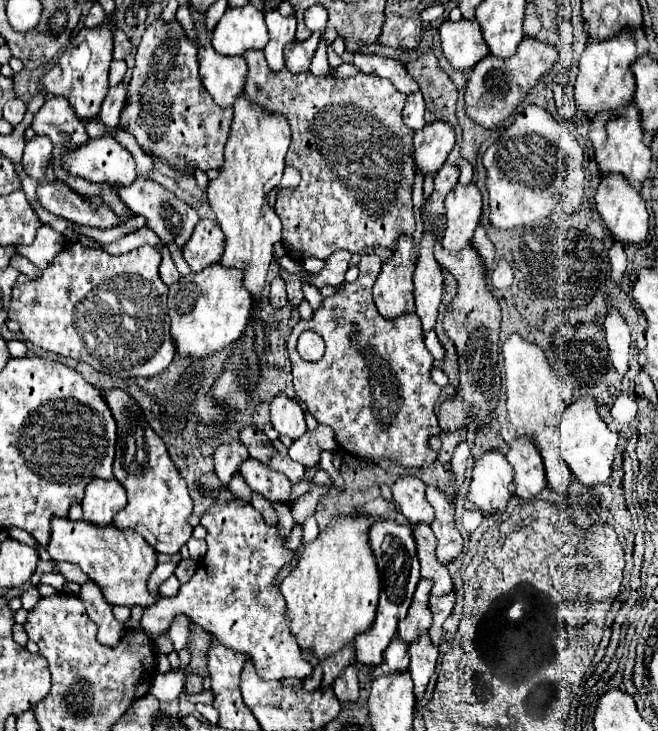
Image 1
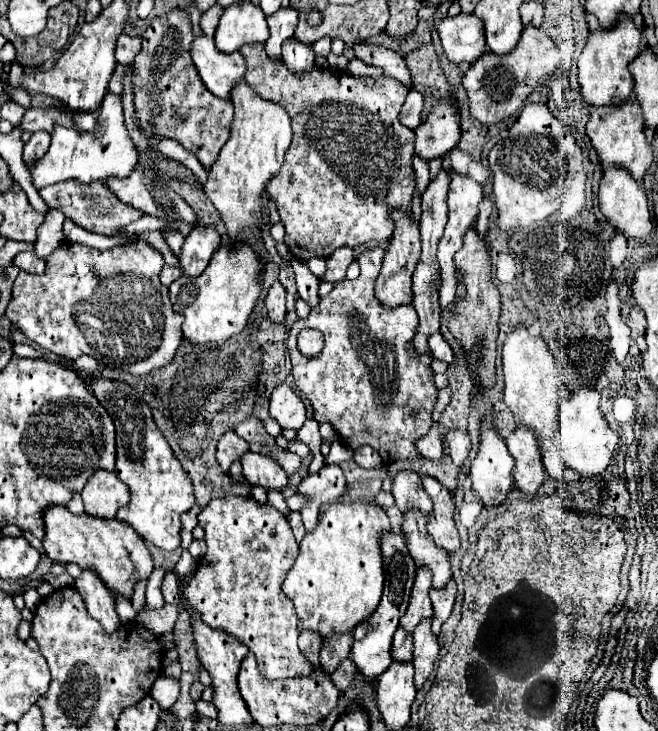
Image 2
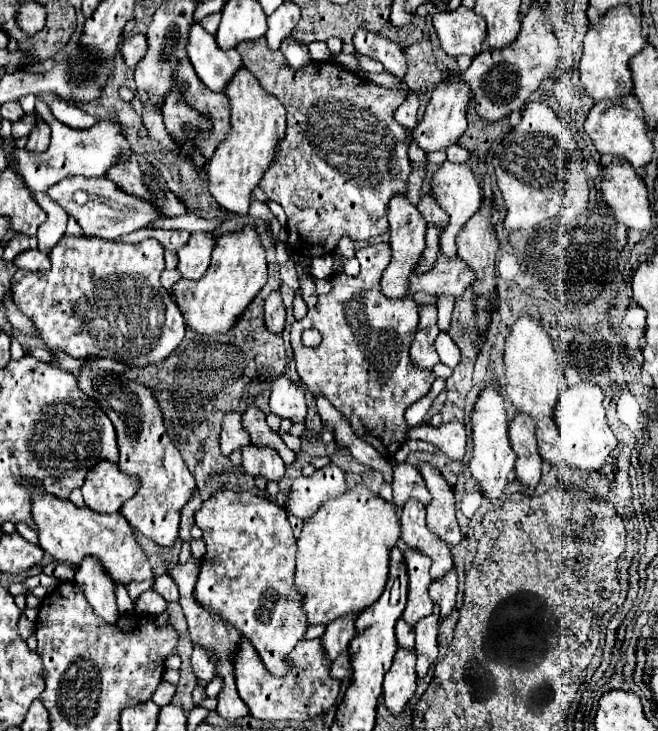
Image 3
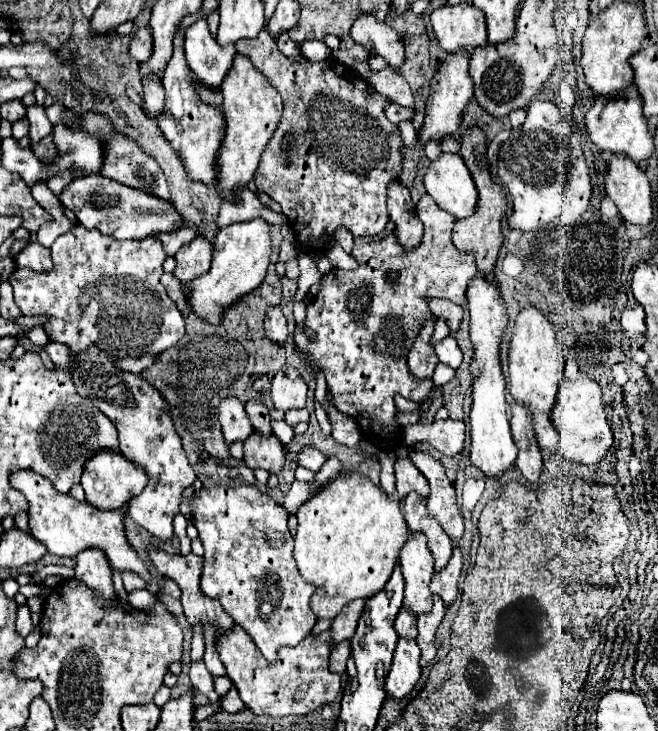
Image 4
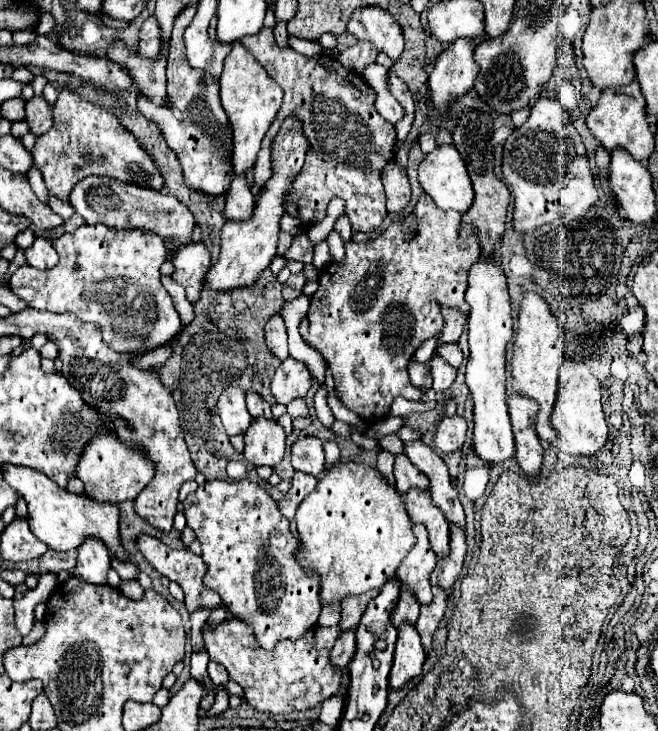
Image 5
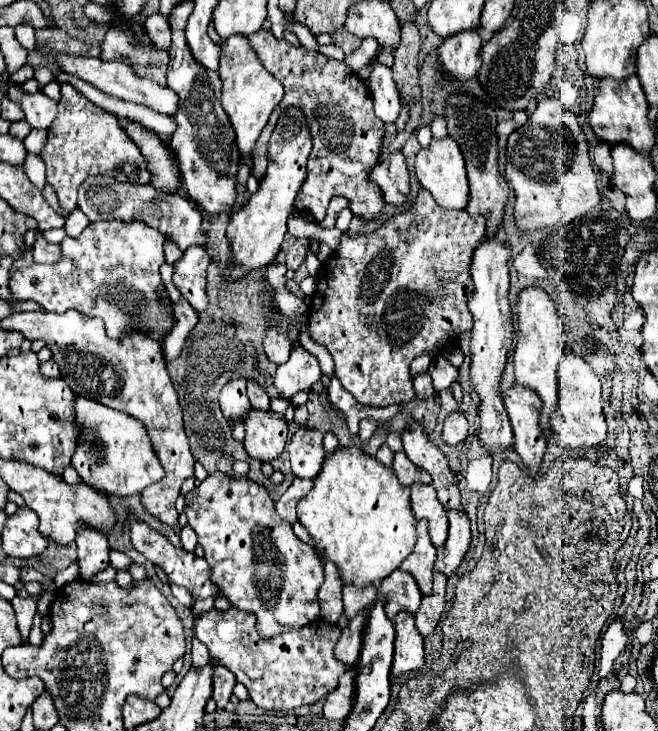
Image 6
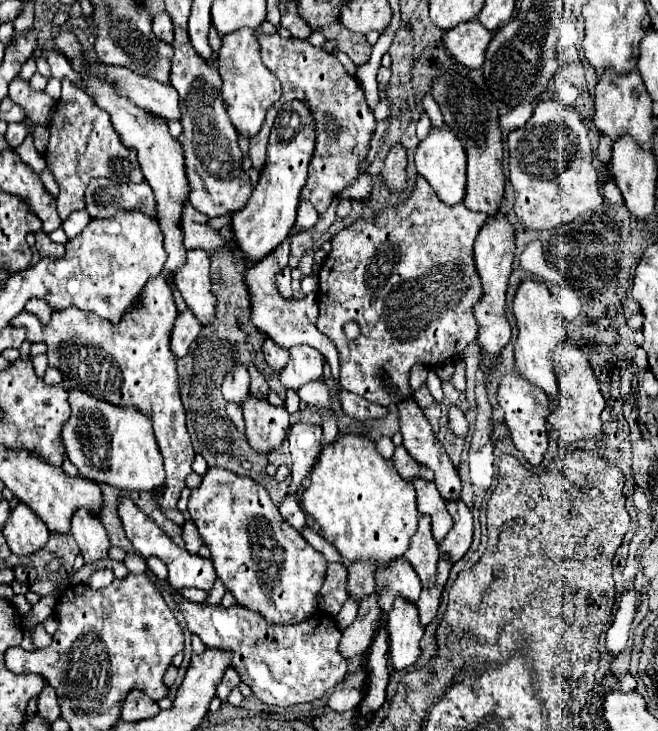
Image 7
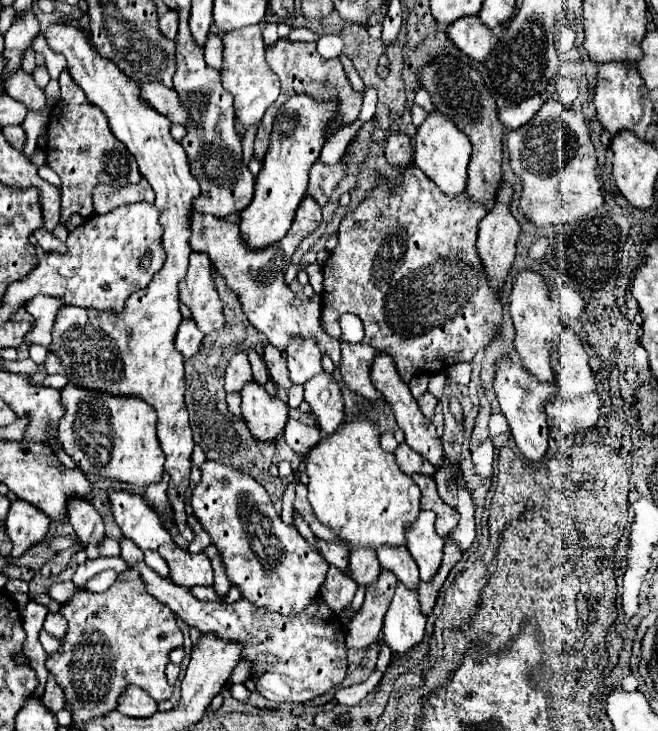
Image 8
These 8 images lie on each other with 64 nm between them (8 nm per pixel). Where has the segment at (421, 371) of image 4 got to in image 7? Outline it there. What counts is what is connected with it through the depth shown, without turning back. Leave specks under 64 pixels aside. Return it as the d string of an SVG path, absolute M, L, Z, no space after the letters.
M422 384L422 386L414 392L414 400L418 402L420 408L426 408L426 406L430 406L430 404L434 402L434 398L432 398L432 394L430 394L430 390L428 390L426 384Z

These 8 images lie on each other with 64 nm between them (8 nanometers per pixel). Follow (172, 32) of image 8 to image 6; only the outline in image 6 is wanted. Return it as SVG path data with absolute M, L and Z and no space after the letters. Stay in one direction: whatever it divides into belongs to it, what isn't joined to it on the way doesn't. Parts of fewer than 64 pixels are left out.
M152 14L146 18L144 32L152 40L152 48L170 48L170 26L160 14Z

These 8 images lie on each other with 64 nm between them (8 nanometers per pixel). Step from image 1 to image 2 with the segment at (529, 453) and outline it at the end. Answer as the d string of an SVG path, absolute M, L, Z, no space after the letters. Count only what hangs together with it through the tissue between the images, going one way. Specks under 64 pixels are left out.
M518 426L508 438L506 446L514 458L514 482L522 494L536 494L544 484L544 466L540 460L540 450L536 436L530 428Z

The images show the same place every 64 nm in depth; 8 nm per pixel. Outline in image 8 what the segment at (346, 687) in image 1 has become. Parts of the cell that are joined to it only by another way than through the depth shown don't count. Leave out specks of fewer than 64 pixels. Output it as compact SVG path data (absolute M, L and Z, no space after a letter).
M380 572L372 588L368 586L362 608L346 626L346 648L360 650L378 640L384 624L384 612L394 596L394 588L396 576L392 576L392 572Z

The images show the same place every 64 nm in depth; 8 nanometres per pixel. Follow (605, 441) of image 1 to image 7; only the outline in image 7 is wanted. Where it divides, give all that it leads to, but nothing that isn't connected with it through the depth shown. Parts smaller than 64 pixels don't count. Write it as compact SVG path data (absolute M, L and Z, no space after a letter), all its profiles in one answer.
M566 332L566 340L562 344L562 348L556 350L556 374L558 374L558 384L560 384L560 398L558 398L558 408L548 414L548 422L552 426L552 430L558 434L560 442L568 442L574 444L578 440L598 440L600 434L603 434L601 413L606 406L604 396L601 392L601 384L590 366L590 360L584 352L580 352L580 348L576 348L570 340L568 340L568 332Z

